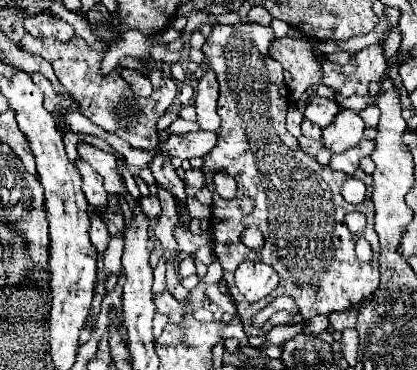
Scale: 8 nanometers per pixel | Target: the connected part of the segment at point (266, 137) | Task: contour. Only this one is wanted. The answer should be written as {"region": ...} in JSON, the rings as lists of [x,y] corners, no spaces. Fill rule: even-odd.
{"region":[[[245,23],[214,26],[202,46],[202,52],[212,64],[220,84],[218,114],[222,126],[218,130],[218,144],[204,158],[204,170],[208,172],[206,188],[214,194],[214,252],[222,252],[222,248],[230,248],[230,244],[240,244],[242,230],[252,224],[258,226],[264,236],[264,244],[260,250],[254,250],[256,258],[248,260],[270,264],[280,276],[278,294],[294,298],[298,306],[298,314],[274,313],[265,330],[296,324],[302,318],[314,318],[332,310],[338,312],[356,308],[376,290],[380,282],[379,251],[373,251],[370,245],[378,244],[378,236],[374,232],[372,176],[356,168],[354,178],[366,184],[366,198],[360,204],[348,204],[340,194],[348,176],[334,172],[328,166],[320,166],[316,158],[310,158],[300,150],[298,140],[286,130],[290,92],[282,76],[282,64],[270,60],[270,44],[274,44],[274,40],[276,36],[270,26]],[[218,170],[224,170],[238,182],[238,194],[234,200],[222,200],[214,190],[210,174]],[[238,202],[254,204],[254,210],[242,212]],[[356,210],[364,212],[368,218],[362,234],[364,238],[350,234],[344,222],[346,214]],[[330,294],[334,294],[334,300]]]}

